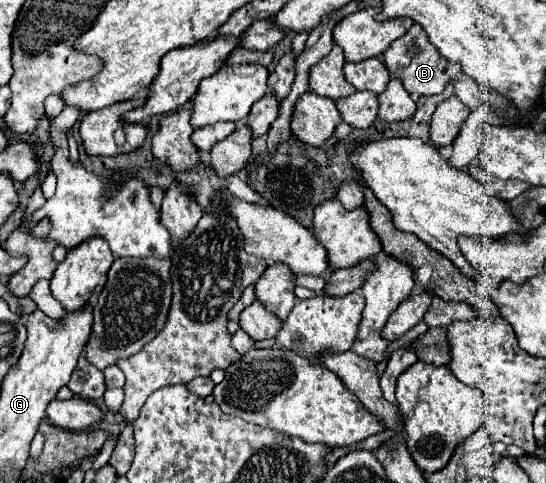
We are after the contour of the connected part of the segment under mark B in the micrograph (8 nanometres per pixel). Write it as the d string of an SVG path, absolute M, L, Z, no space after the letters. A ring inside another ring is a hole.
M417 23L403 37L399 37L395 43L389 45L389 49L383 53L383 61L385 61L385 67L389 69L391 77L399 79L411 95L441 93L445 89L445 85L461 73L459 65L447 61L445 57L441 57L441 53L437 53L437 49L429 43L425 31ZM411 45L419 45L419 53L411 53Z

